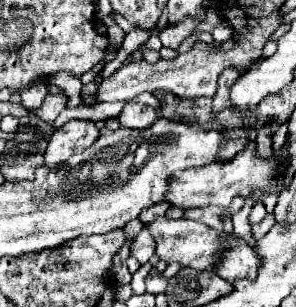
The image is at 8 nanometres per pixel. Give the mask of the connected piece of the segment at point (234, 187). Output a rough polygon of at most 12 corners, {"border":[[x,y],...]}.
{"border":[[257,142],[229,160],[177,172],[165,200],[227,208],[235,196],[269,192],[277,152]]}

